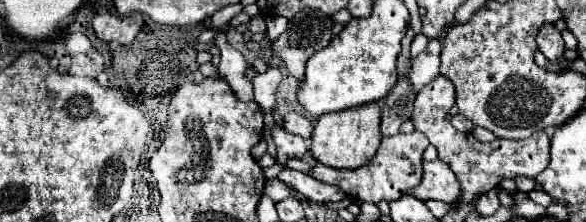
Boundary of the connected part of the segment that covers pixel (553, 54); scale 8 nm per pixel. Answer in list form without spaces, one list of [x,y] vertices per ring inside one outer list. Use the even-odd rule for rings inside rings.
[[[544,24],[536,36],[536,42],[548,60],[564,64],[564,40],[554,24]]]

